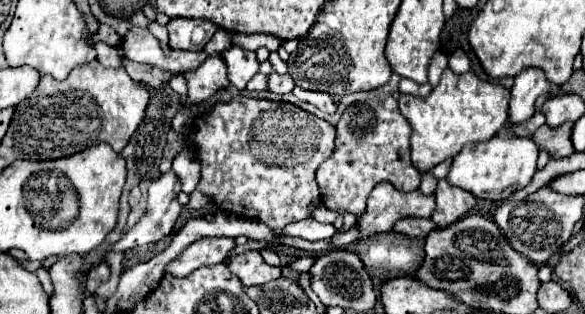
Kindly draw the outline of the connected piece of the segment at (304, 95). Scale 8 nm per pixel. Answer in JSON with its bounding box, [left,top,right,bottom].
[293,89,335,113]

